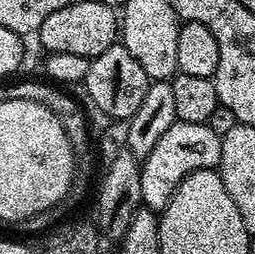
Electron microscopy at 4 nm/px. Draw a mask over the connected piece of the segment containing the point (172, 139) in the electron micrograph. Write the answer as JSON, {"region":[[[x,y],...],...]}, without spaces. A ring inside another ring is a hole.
{"region":[[[177,120],[171,125],[169,132],[165,132],[161,140],[157,140],[157,144],[153,146],[153,152],[149,152],[149,156],[142,159],[139,171],[143,206],[149,210],[162,212],[187,174],[198,170],[216,169],[220,156],[221,137],[213,132],[206,122],[189,124]]]}

